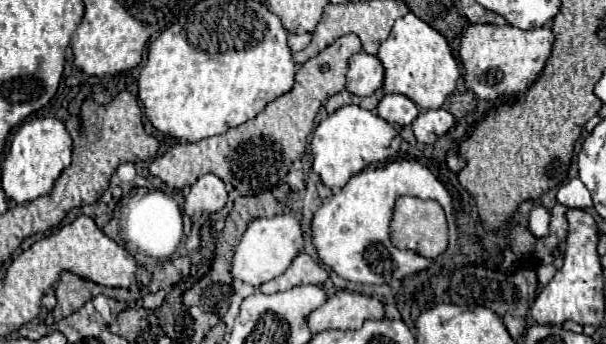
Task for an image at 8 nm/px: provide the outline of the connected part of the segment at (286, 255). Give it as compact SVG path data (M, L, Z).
M274 215L274 217L264 217L264 219L254 219L248 223L246 233L242 235L240 243L234 249L232 257L232 279L260 287L262 283L276 279L288 265L292 263L292 257L302 249L302 231L300 223L292 215Z

